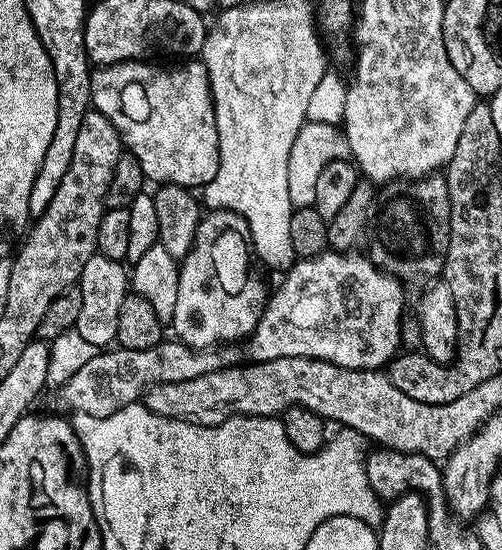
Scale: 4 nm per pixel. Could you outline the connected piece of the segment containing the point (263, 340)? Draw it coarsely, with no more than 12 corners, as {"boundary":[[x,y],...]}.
{"boundary":[[363,253],[286,268],[252,363],[358,371],[400,350],[402,283]]}

